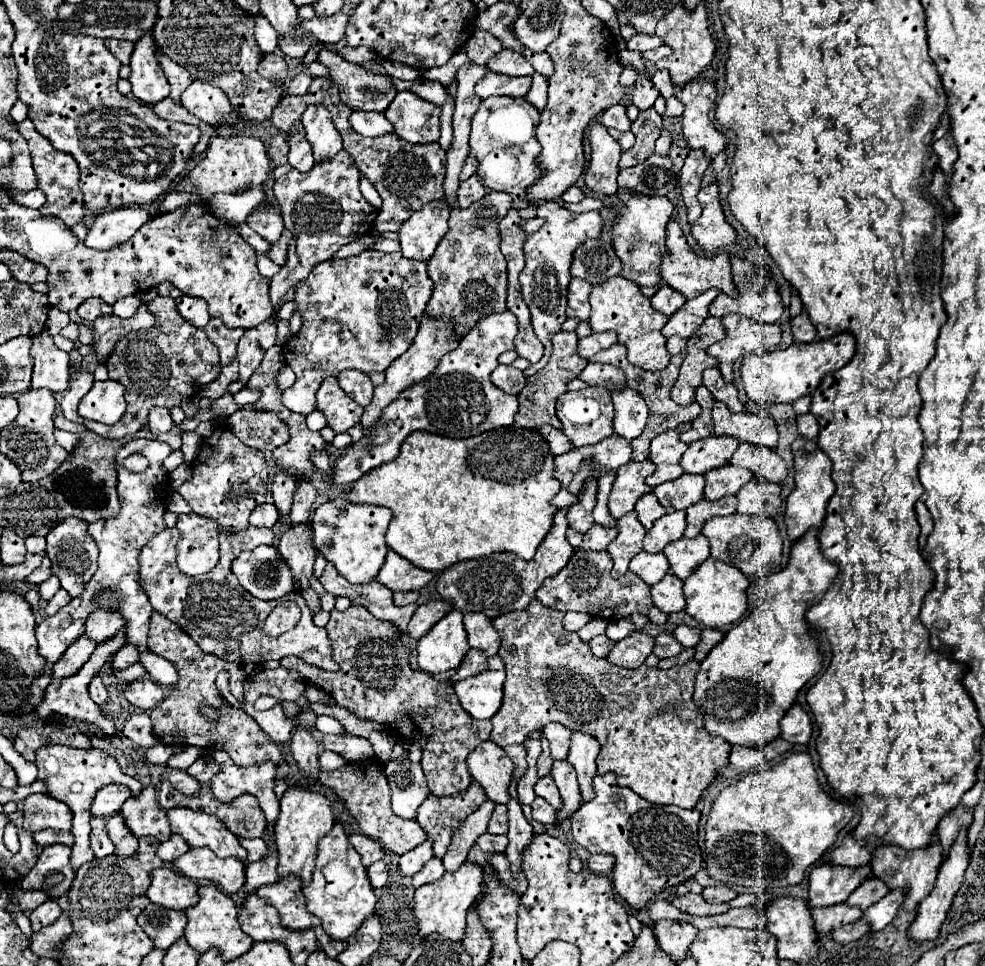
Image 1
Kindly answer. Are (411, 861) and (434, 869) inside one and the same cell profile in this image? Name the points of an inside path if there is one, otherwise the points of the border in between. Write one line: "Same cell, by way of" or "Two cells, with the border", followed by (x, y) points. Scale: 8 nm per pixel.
Two cells, with the border (412, 877), (414, 876), (414, 874), (416, 874), (416, 872), (419, 872), (434, 857)

